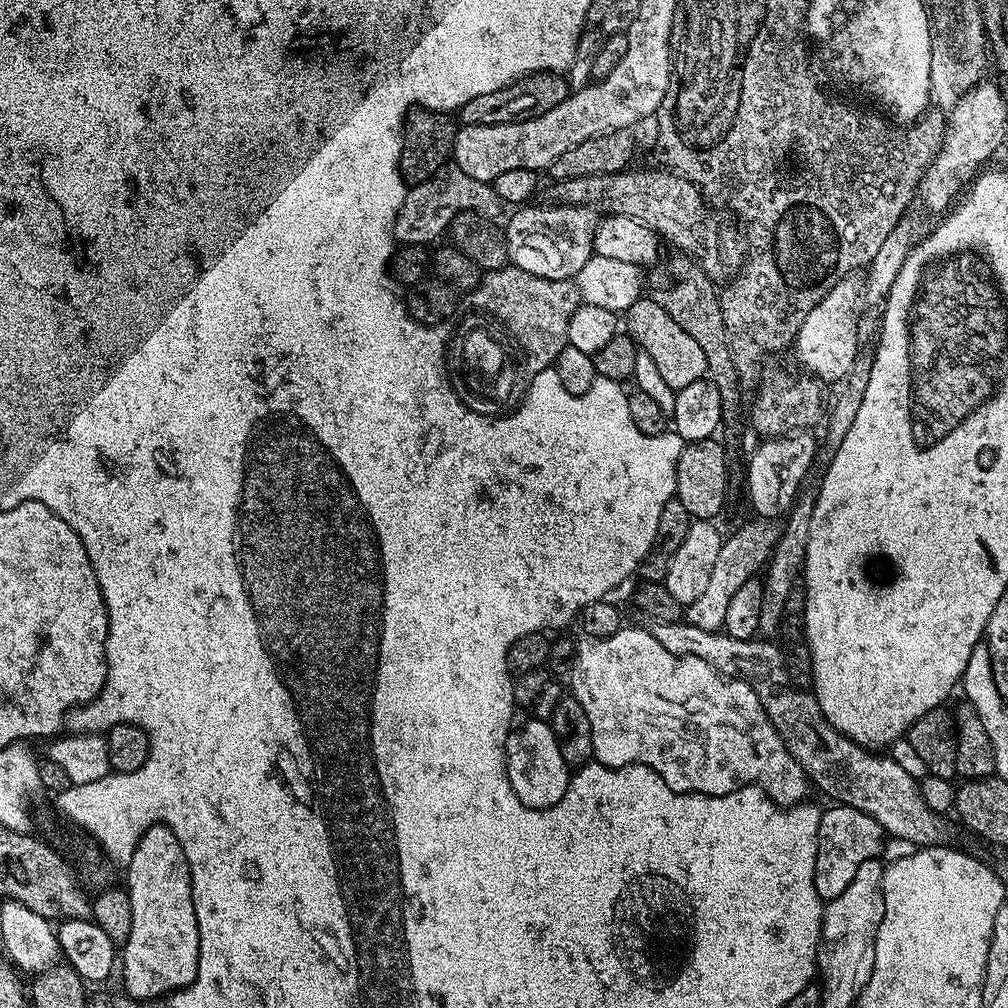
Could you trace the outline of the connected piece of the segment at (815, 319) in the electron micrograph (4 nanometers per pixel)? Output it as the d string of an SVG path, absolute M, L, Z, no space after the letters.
M852 278L840 280L838 286L834 286L834 290L830 290L830 294L826 294L826 298L822 298L822 302L818 302L818 306L810 310L810 314L806 314L796 335L796 360L808 371L805 373L817 381L840 380L856 364L856 355L860 352L860 328L856 325L856 307L861 307L862 304L862 288L854 281Z

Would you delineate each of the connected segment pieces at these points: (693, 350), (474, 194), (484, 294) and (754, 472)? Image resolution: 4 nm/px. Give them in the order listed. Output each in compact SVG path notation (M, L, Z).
M647 298L638 299L634 306L628 308L626 319L627 335L635 340L637 349L648 356L650 362L654 362L654 367L662 373L666 386L679 390L690 386L690 382L705 379L708 363L706 354L702 354L702 346L698 346L698 342L694 342L694 338L690 338L690 334L686 334L686 330L682 330L682 326L678 326L678 322L674 322L666 310L662 310L662 306Z
M455 168L441 169L432 175L428 180L424 180L421 184L413 185L404 196L403 204L399 208L399 213L396 215L396 220L393 224L393 237L400 243L416 244L416 246L423 246L426 239L433 236L434 230L439 225L443 225L448 219L453 219L460 211L474 211L475 208L482 208L484 211L494 211L500 200L495 194L493 187L483 180L471 179L469 175L462 174L461 171Z
M511 266L500 275L488 277L484 287L477 292L477 303L504 319L506 326L503 331L514 332L520 337L531 355L532 368L542 372L556 363L556 355L566 347L568 320L578 307L577 293L572 290L567 292L564 288L563 283L528 277Z
M793 434L765 439L756 448L752 461L746 464L746 493L752 499L752 508L757 517L769 522L775 516L783 517L796 503L801 491L800 483L816 456L816 440L812 434Z

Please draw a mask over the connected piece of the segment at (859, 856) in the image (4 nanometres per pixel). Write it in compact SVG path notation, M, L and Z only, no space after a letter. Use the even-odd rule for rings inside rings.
M836 804L825 807L821 811L821 826L818 830L816 889L821 900L827 902L838 898L842 890L850 882L854 882L854 874L858 874L858 866L867 860L875 860L881 854L886 841L884 828L874 818L862 814L862 810L850 807L849 804Z

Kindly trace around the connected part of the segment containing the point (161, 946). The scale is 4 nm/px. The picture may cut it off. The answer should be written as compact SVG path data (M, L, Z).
M151 824L136 841L136 849L126 862L126 868L128 868L126 891L130 898L132 925L128 939L122 944L122 968L124 964L122 988L127 995L139 1000L167 998L187 984L192 984L198 974L200 939L192 897L192 867L188 865L188 859L176 835L165 824Z

